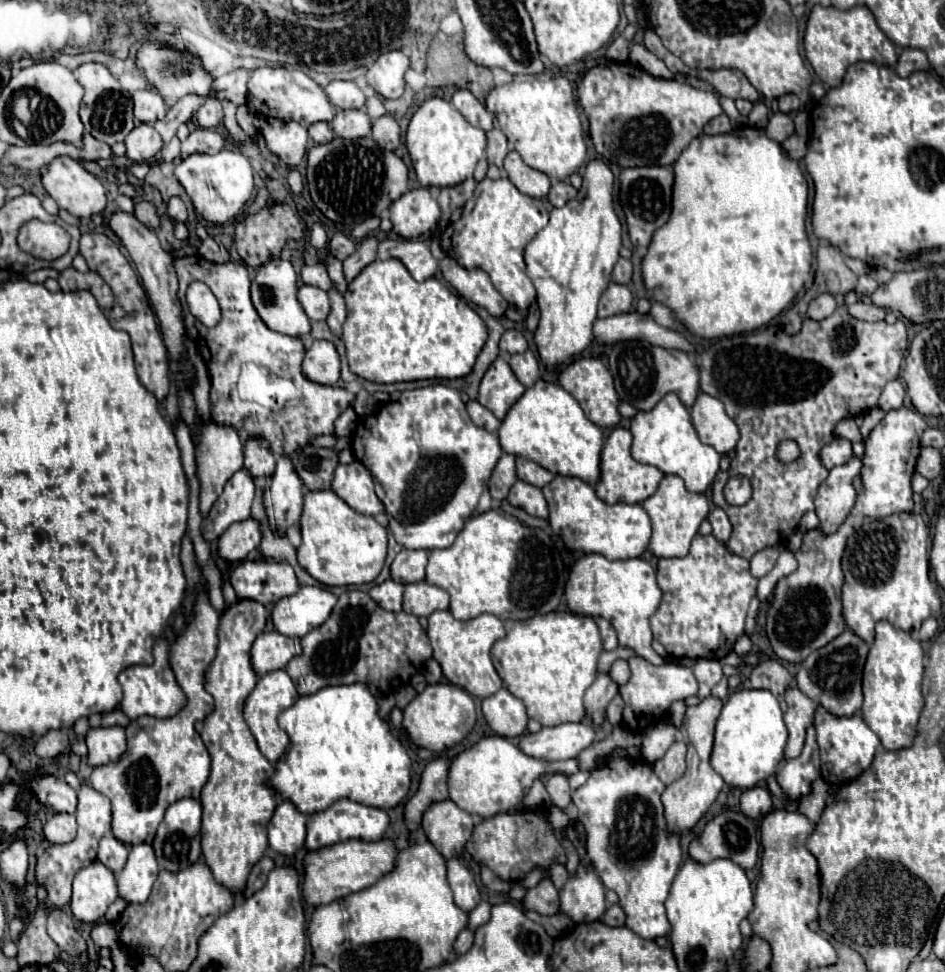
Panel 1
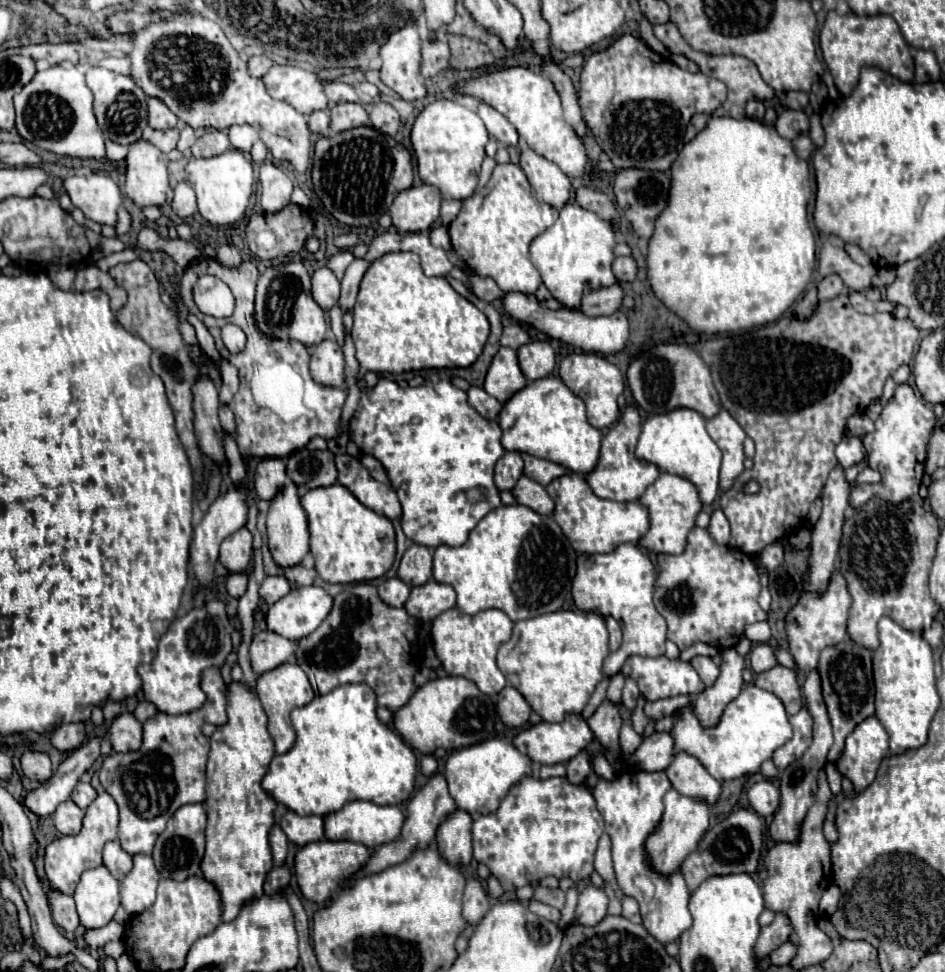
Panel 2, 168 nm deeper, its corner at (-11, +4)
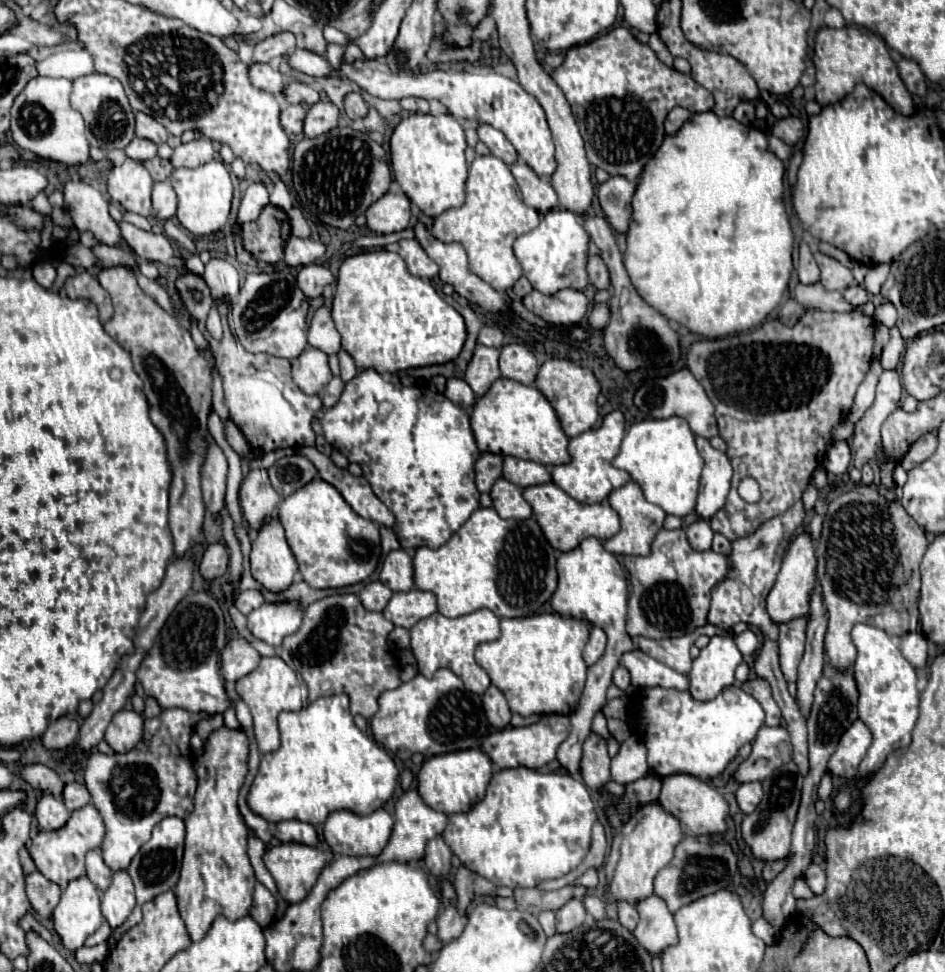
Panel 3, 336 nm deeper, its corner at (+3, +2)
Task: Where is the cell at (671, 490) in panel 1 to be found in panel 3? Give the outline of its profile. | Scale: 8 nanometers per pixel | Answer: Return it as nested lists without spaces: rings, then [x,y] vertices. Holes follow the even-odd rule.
[[[628,482],[624,484],[622,488],[616,488],[608,494],[608,504],[618,512],[620,516],[620,532],[608,540],[604,540],[602,544],[606,546],[606,550],[610,550],[612,554],[636,554],[636,556],[646,556],[650,554],[650,544],[654,540],[654,536],[658,534],[658,530],[662,530],[662,524],[664,524],[664,518],[666,518],[666,512],[656,506],[656,504],[650,504],[640,486],[634,484],[634,482]]]

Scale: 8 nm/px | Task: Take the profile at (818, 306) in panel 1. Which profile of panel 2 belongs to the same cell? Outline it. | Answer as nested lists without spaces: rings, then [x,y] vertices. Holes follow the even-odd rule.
[[[832,274],[832,276],[826,276],[820,284],[818,284],[818,298],[820,300],[830,300],[830,298],[836,298],[844,292],[844,284],[840,280],[840,276]]]

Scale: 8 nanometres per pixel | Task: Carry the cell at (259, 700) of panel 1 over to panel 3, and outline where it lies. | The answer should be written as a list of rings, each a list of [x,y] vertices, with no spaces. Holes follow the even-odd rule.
[[[280,656],[260,658],[258,668],[236,682],[236,692],[240,694],[240,698],[248,704],[248,708],[252,712],[254,734],[256,734],[260,752],[266,754],[266,752],[276,750],[280,746],[280,732],[278,732],[278,724],[276,724],[278,714],[284,708],[302,708],[300,684],[298,684],[294,670],[290,670],[290,666],[286,666],[286,662],[282,662]]]

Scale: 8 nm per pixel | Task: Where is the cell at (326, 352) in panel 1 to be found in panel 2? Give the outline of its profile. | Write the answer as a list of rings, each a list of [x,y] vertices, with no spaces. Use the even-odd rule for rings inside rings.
[[[322,340],[310,362],[312,378],[322,386],[344,388],[344,354],[336,340]]]

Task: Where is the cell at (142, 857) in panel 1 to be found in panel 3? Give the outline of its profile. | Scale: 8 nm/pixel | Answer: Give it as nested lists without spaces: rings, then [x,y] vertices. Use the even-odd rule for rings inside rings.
[[[126,870],[114,872],[114,880],[110,888],[102,896],[102,914],[112,930],[120,928],[126,918],[132,914],[136,906],[134,898],[134,884]]]

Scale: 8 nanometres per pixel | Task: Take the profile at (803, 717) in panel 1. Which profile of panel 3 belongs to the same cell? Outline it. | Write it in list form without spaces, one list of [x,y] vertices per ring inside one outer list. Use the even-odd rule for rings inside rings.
[[[762,726],[758,738],[754,738],[750,756],[734,772],[736,782],[754,782],[766,780],[774,770],[792,760],[792,744],[788,730],[784,726]]]

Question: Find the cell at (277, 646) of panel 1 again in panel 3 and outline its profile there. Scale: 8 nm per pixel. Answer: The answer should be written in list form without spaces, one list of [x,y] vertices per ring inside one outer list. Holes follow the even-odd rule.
[[[232,638],[222,650],[222,678],[236,682],[238,678],[250,674],[260,662],[260,654],[244,638]]]

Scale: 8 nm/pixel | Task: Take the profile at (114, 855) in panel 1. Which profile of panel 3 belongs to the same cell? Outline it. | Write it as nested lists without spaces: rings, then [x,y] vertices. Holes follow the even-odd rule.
[[[92,850],[92,852],[86,854],[86,876],[102,892],[110,886],[110,882],[112,882],[112,870],[104,864],[100,850]]]

